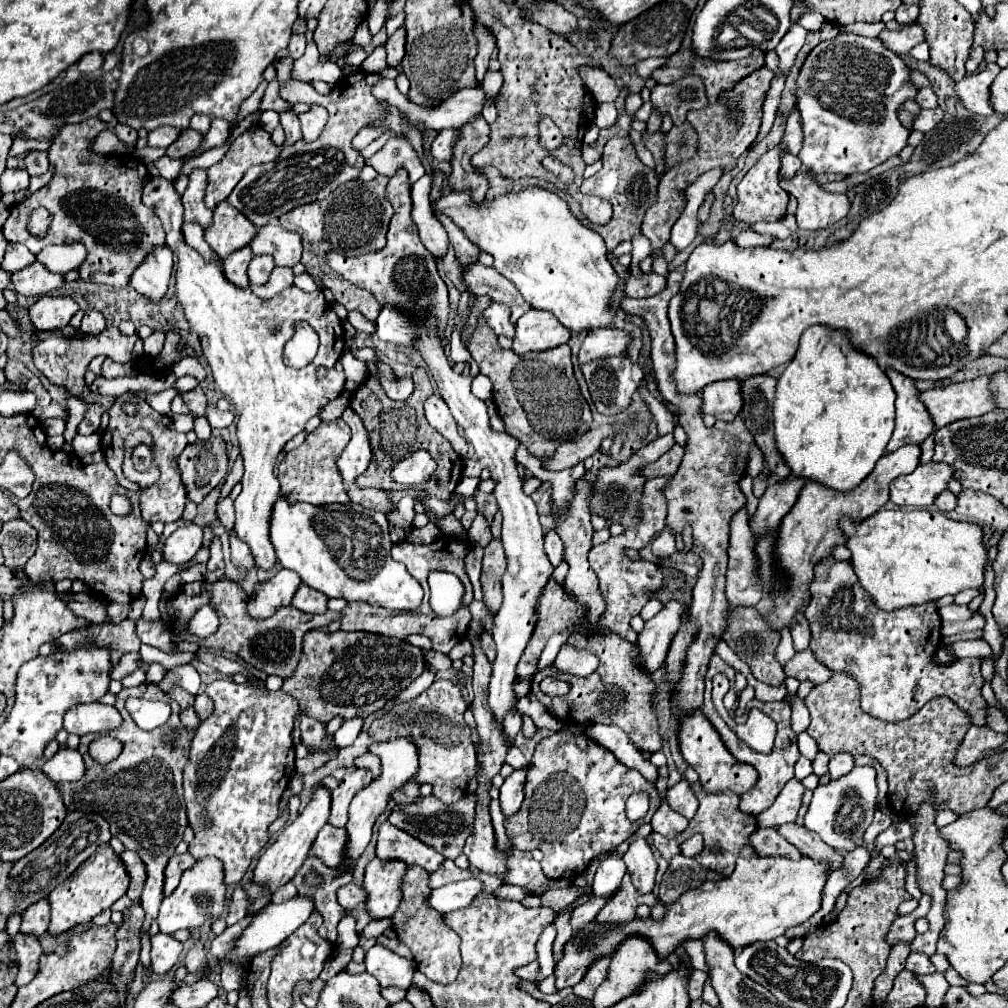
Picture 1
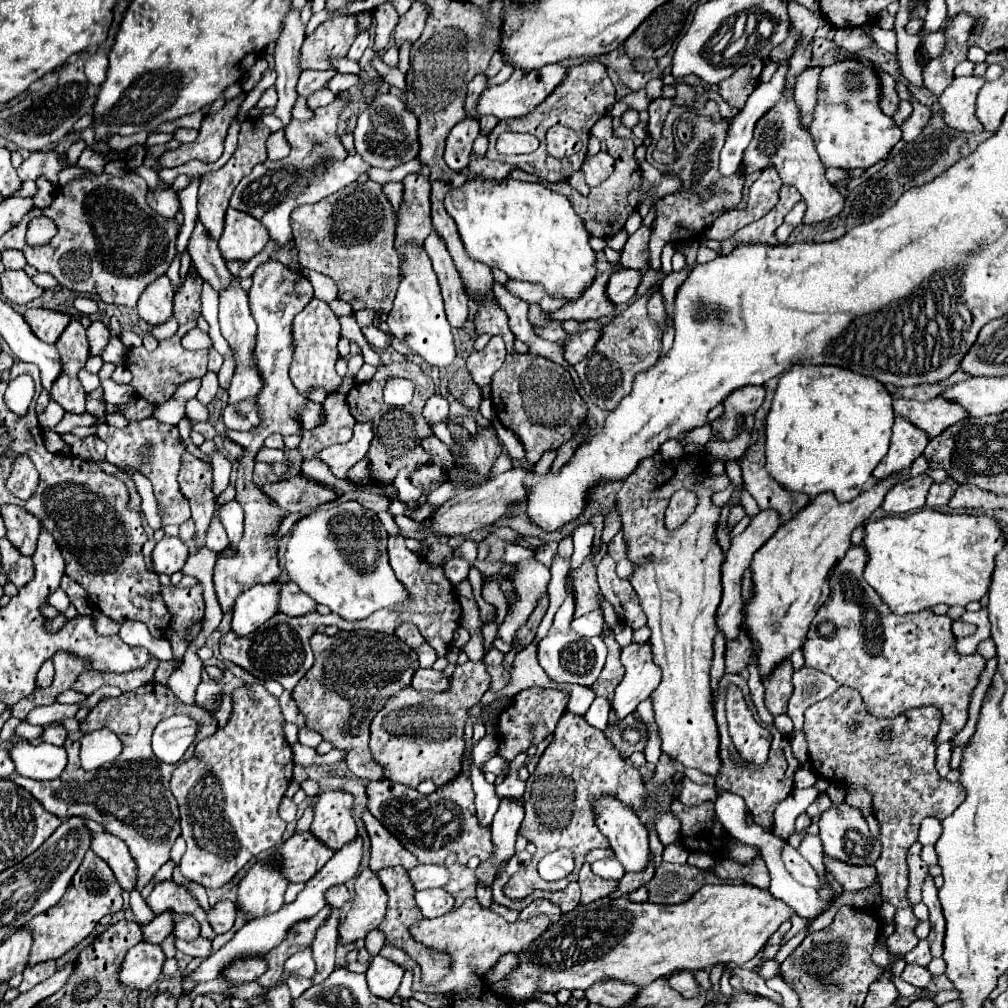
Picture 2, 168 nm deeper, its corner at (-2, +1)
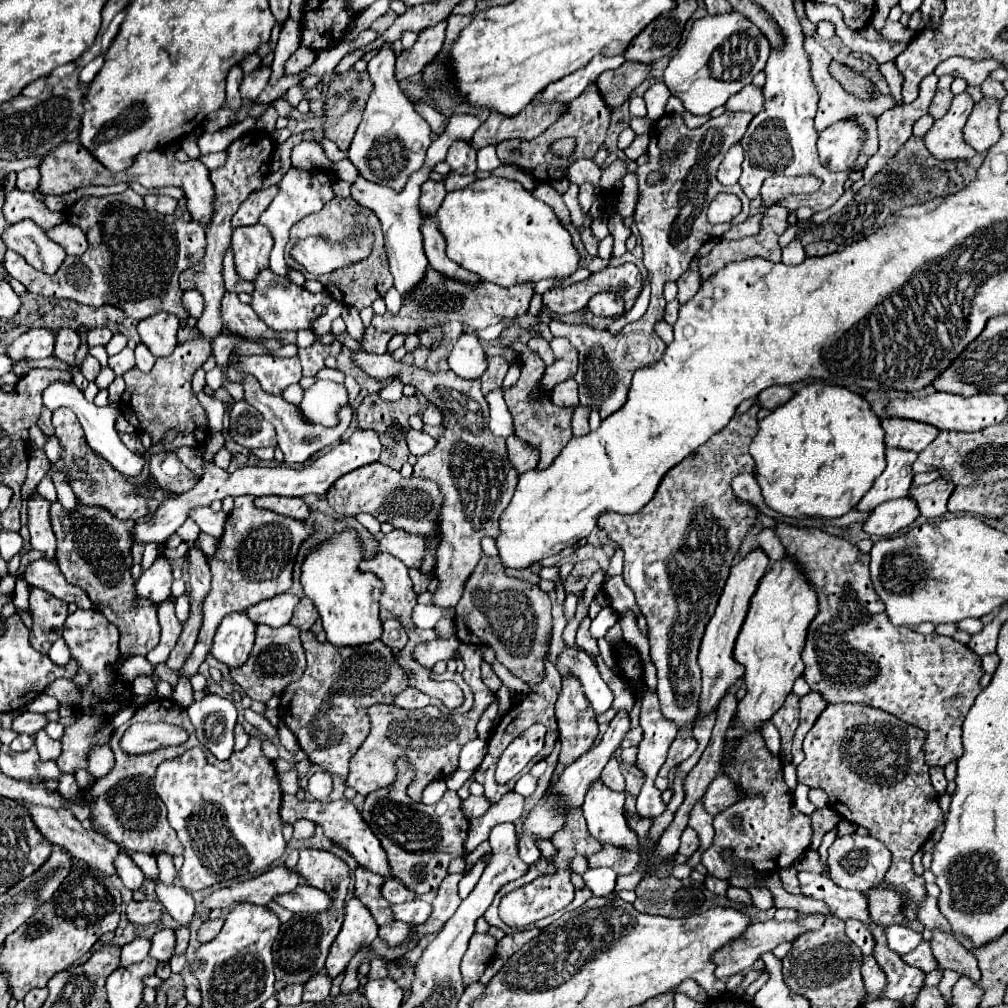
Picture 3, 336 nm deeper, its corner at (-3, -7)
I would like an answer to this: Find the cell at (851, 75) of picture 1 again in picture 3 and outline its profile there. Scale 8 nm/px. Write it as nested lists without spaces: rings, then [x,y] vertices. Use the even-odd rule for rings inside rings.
[[[841,120],[825,128],[817,140],[821,164],[833,172],[851,168],[853,160],[857,160],[857,154],[863,146],[863,138],[865,132],[849,120]]]

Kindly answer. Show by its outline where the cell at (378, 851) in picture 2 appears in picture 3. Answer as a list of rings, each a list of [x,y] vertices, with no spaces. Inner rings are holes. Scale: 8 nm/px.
[[[283,794],[283,802],[281,802],[281,820],[285,824],[295,824],[297,820],[301,818],[307,818],[311,820],[313,824],[319,824],[323,828],[323,834],[333,842],[337,844],[339,848],[347,850],[355,860],[357,864],[361,864],[363,868],[375,872],[375,874],[381,874],[387,878],[387,854],[383,852],[379,840],[373,836],[371,828],[367,828],[363,816],[359,814],[359,810],[349,802],[349,800],[339,800],[339,802],[319,802],[319,800],[313,800],[313,802],[307,802],[307,800],[297,800],[297,796],[293,794]]]

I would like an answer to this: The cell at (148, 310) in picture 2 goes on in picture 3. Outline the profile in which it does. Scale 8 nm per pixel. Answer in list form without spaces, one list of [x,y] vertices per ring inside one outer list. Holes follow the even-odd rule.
[[[161,312],[159,316],[151,316],[139,322],[137,326],[141,342],[149,348],[149,352],[155,358],[169,356],[175,350],[177,330],[179,330],[179,320],[175,316],[167,316],[165,312]]]

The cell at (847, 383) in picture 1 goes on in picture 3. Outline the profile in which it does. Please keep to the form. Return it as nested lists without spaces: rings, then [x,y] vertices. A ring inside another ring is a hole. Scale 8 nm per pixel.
[[[825,384],[801,388],[793,400],[763,418],[749,444],[749,454],[755,460],[755,480],[761,488],[763,502],[787,518],[839,518],[847,514],[885,468],[885,440],[879,416],[871,412],[859,394]]]

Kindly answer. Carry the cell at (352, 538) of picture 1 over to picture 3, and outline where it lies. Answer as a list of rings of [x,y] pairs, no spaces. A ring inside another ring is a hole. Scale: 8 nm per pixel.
[[[345,530],[311,552],[301,568],[303,592],[317,606],[327,642],[335,646],[371,644],[379,640],[383,632],[379,620],[379,596],[383,584],[379,584],[379,580],[375,580],[375,576],[371,576],[369,572],[359,572],[359,562],[361,546],[355,538],[355,530]]]

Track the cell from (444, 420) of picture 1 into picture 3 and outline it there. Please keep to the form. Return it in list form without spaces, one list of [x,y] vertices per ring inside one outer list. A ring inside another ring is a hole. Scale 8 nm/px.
[[[429,404],[425,410],[423,410],[423,422],[425,424],[429,424],[429,426],[441,426],[441,420],[443,420],[443,416],[441,416],[441,412],[433,406],[433,404]]]

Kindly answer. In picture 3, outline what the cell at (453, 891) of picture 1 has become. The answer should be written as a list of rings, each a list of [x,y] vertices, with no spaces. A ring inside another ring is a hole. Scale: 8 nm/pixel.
[[[417,898],[411,902],[391,906],[391,914],[393,914],[393,920],[405,922],[405,924],[423,924],[423,920],[427,920],[427,916],[431,914],[431,904]]]

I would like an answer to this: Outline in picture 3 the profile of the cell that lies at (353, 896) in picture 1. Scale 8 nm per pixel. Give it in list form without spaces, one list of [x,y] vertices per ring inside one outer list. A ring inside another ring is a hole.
[[[299,884],[289,894],[275,896],[275,902],[289,912],[323,912],[331,904],[331,900],[325,892],[307,888],[307,884]]]

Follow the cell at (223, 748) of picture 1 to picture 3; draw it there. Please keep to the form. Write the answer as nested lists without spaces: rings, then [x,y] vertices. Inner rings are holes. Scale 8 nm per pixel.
[[[251,738],[245,750],[233,752],[231,764],[233,768],[229,772],[221,772],[215,766],[207,764],[207,758],[201,748],[191,748],[181,756],[159,764],[153,778],[155,794],[167,806],[167,820],[177,832],[181,844],[185,846],[185,864],[179,872],[179,878],[183,888],[191,892],[203,890],[219,882],[235,880],[249,872],[263,870],[285,854],[283,824],[279,816],[281,788],[275,778],[275,766],[271,760],[265,758],[261,742],[257,738]]]

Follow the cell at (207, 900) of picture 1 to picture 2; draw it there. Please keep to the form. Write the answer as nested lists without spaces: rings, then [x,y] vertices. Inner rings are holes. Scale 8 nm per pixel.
[[[164,910],[162,914],[158,914],[158,916],[144,928],[142,938],[144,938],[144,940],[150,940],[150,942],[154,942],[154,944],[160,944],[168,934],[174,932],[172,916],[174,916],[172,910]]]

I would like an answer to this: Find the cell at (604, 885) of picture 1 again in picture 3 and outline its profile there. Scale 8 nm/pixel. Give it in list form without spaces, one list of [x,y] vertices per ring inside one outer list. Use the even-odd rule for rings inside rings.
[[[589,868],[583,872],[583,882],[593,896],[609,896],[615,890],[615,880],[617,874],[609,868]]]

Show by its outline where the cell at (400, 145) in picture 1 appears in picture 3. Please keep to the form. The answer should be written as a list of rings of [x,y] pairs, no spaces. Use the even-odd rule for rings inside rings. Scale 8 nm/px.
[[[289,168],[287,174],[277,182],[279,186],[279,192],[275,196],[275,200],[269,204],[269,208],[261,214],[259,218],[259,224],[267,226],[271,230],[271,236],[275,240],[275,246],[271,250],[271,270],[279,276],[287,276],[289,274],[289,268],[285,264],[285,244],[289,242],[289,230],[291,226],[313,214],[313,212],[319,212],[323,208],[323,204],[327,204],[331,198],[334,198],[333,184],[335,184],[337,177],[332,173],[324,170],[303,170],[303,168]]]

